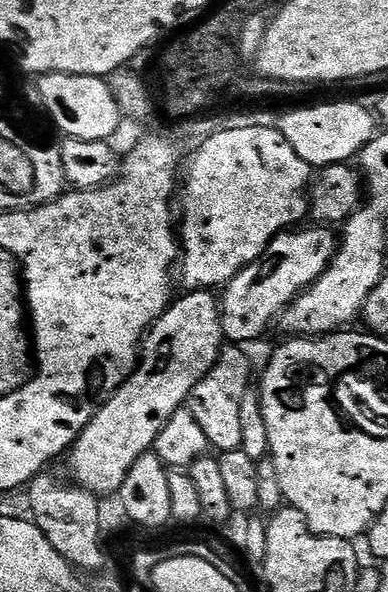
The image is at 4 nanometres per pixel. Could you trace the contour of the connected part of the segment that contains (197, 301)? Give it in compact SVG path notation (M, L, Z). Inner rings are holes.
M208 289L182 295L149 327L133 373L85 425L84 432L71 447L68 458L72 477L92 494L116 495L120 491L131 464L154 449L167 420L188 403L193 389L221 353L223 335L218 295Z

